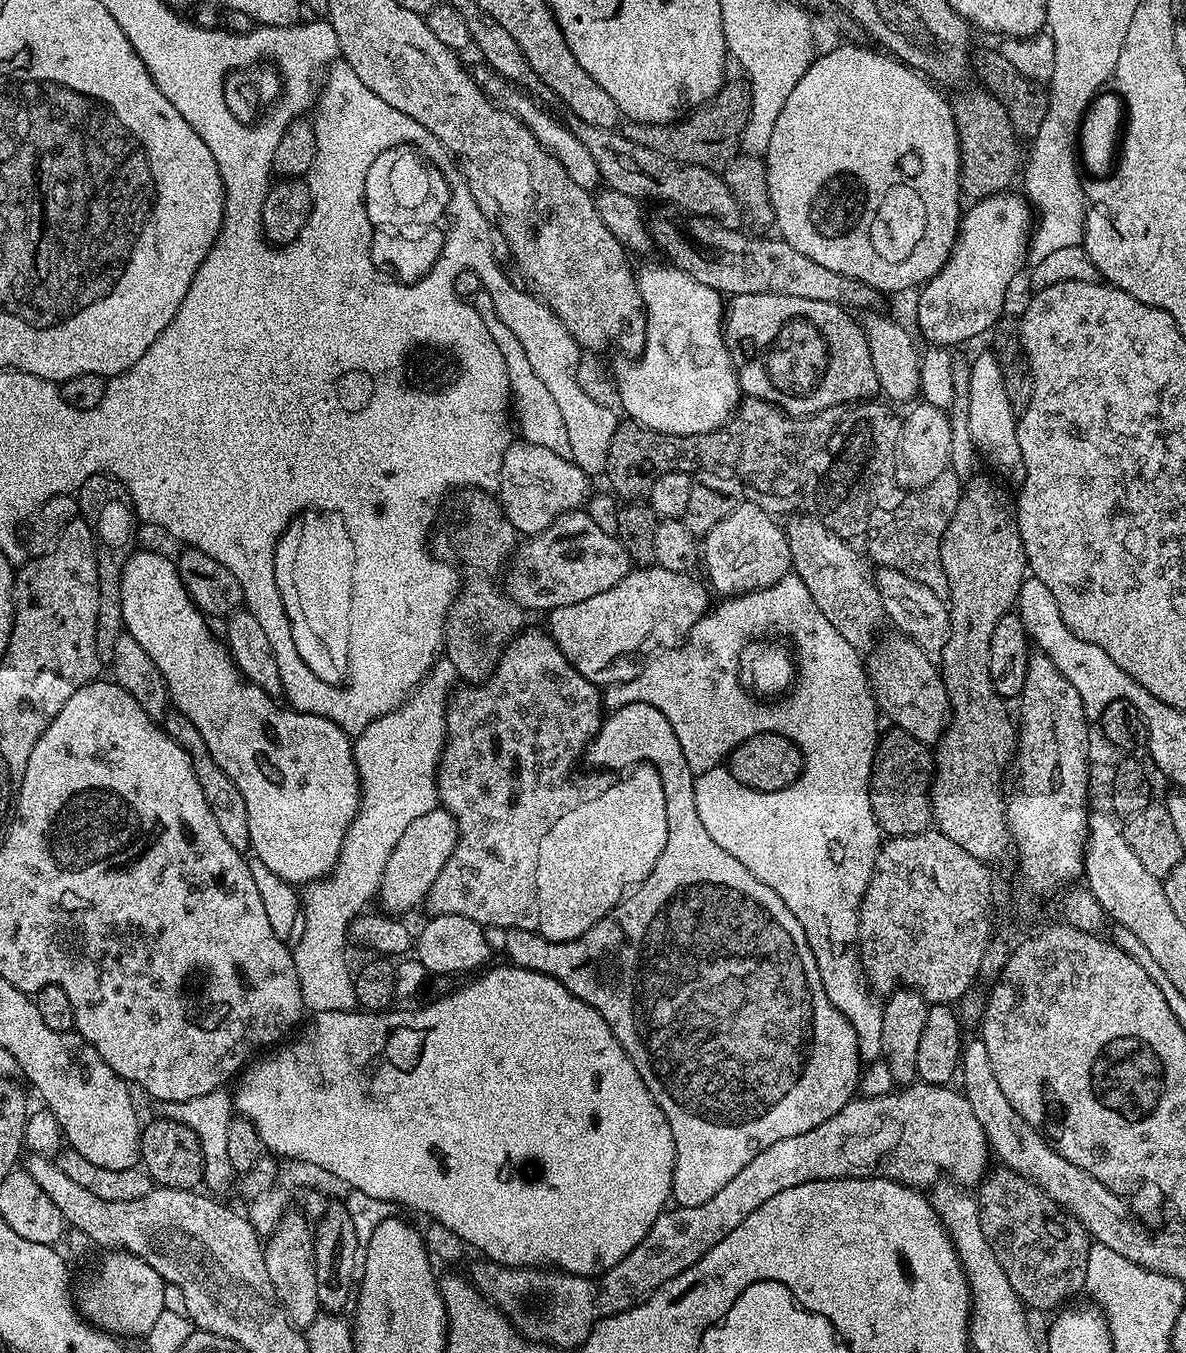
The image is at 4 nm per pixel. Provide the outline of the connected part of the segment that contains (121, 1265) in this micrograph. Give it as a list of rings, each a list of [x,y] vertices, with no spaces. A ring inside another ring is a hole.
[[[112,1250],[107,1253],[108,1257],[100,1264],[100,1273],[96,1276],[96,1281],[92,1284],[92,1300],[96,1303],[96,1312],[100,1315],[99,1323],[103,1325],[109,1333],[121,1334],[120,1332],[129,1332],[132,1336],[147,1337],[150,1330],[154,1330],[154,1322],[158,1319],[158,1314],[166,1311],[164,1304],[164,1291],[166,1285],[164,1279],[142,1258],[123,1250]]]

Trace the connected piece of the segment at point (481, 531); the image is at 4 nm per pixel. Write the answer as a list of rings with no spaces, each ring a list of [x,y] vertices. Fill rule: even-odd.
[[[464,486],[455,493],[456,509],[448,520],[448,536],[456,547],[456,556],[460,559],[462,583],[456,593],[456,600],[444,623],[443,655],[452,663],[457,677],[464,682],[483,682],[491,676],[498,666],[502,654],[511,644],[512,639],[525,631],[525,609],[515,604],[503,587],[496,585],[496,579],[501,579],[502,569],[509,563],[510,557],[518,547],[518,533],[515,526],[506,518],[499,499],[491,491],[475,486]]]

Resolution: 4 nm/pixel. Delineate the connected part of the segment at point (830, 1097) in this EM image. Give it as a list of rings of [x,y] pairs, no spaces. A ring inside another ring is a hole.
[[[634,702],[605,715],[598,734],[586,749],[586,760],[596,770],[627,769],[641,762],[655,766],[662,778],[662,790],[666,794],[666,846],[649,876],[580,937],[572,941],[548,941],[530,930],[509,928],[503,933],[504,948],[512,959],[509,961],[515,967],[545,972],[550,978],[562,982],[562,986],[566,986],[570,994],[602,1014],[614,1038],[618,1038],[622,1050],[626,1050],[630,1062],[634,1062],[642,1082],[646,1082],[654,1102],[658,1102],[662,1114],[666,1114],[666,1122],[670,1122],[676,1151],[671,1199],[682,1208],[702,1206],[702,1202],[710,1202],[710,1198],[714,1198],[714,1194],[718,1194],[718,1190],[722,1190],[722,1186],[726,1186],[726,1182],[730,1182],[730,1178],[734,1178],[734,1174],[738,1174],[738,1170],[742,1170],[746,1162],[766,1150],[766,1146],[774,1146],[774,1142],[782,1142],[782,1138],[794,1138],[794,1134],[806,1134],[806,1130],[814,1130],[814,1126],[838,1114],[838,1110],[842,1110],[842,1106],[846,1106],[857,1095],[856,1083],[860,1080],[860,1064],[862,1065],[858,1038],[848,1019],[832,1005],[830,998],[826,998],[814,954],[806,942],[802,926],[798,926],[798,918],[790,914],[786,902],[782,902],[774,889],[766,886],[766,882],[754,878],[754,874],[750,874],[750,870],[746,870],[746,866],[742,866],[738,858],[726,854],[726,850],[722,850],[722,846],[718,846],[718,842],[714,842],[714,838],[706,834],[706,826],[702,826],[702,818],[698,818],[698,810],[694,806],[696,776],[686,762],[674,727],[667,721],[665,714],[662,714],[662,710],[646,702]]]

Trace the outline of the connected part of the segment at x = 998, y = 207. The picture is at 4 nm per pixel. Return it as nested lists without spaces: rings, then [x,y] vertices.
[[[1000,192],[996,196],[987,196],[985,200],[975,201],[971,205],[972,209],[965,211],[960,218],[960,230],[956,233],[956,241],[952,247],[952,253],[947,262],[942,266],[942,270],[938,275],[933,276],[931,280],[927,281],[919,289],[920,297],[916,300],[916,324],[920,327],[922,335],[928,339],[927,343],[932,346],[953,346],[952,344],[964,344],[967,340],[972,340],[975,336],[980,336],[989,331],[992,325],[996,323],[998,317],[1001,315],[1000,307],[1004,304],[1004,299],[1007,298],[1007,288],[1011,286],[1012,279],[1020,272],[1020,267],[1025,267],[1026,257],[1028,255],[1028,242],[1030,239],[1030,233],[1034,227],[1034,212],[1030,207],[1027,199],[1023,195],[1017,194],[1012,196],[1008,192]]]

